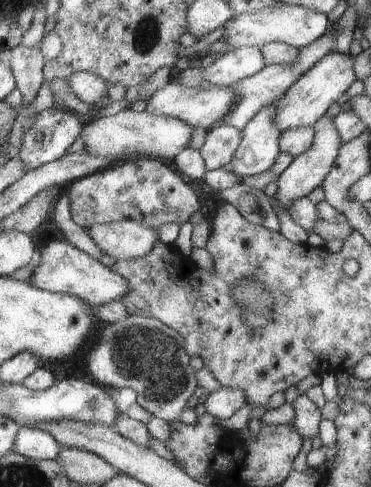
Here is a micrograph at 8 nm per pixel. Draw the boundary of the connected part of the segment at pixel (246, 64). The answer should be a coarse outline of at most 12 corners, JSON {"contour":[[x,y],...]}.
{"contour":[[239,46],[200,71],[228,86],[266,66],[262,49]]}

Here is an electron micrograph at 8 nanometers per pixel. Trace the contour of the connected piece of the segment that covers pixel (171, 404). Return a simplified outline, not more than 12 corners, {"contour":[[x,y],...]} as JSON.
{"contour":[[126,315],[88,370],[170,424],[197,387],[184,337]]}

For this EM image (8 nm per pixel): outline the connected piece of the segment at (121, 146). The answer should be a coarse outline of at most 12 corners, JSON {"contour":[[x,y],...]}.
{"contour":[[129,107],[84,125],[84,153],[172,161],[192,127]]}

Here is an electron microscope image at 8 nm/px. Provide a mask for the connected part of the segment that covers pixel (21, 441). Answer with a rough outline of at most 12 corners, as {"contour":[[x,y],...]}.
{"contour":[[21,427],[11,451],[54,460],[60,446],[52,434]]}

